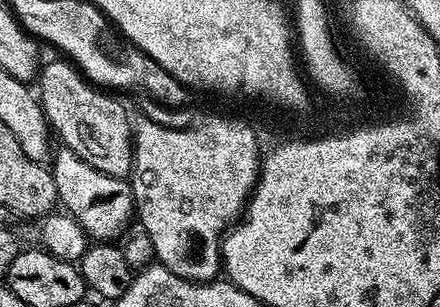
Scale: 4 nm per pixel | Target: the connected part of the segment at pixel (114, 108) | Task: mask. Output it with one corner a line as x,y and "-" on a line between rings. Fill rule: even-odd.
67,59
52,60
43,65
38,73
38,99
44,107
44,116
49,129
65,148
74,150
82,162
121,178
132,171
133,121
128,121
128,112
115,100
115,95
89,83
87,77

